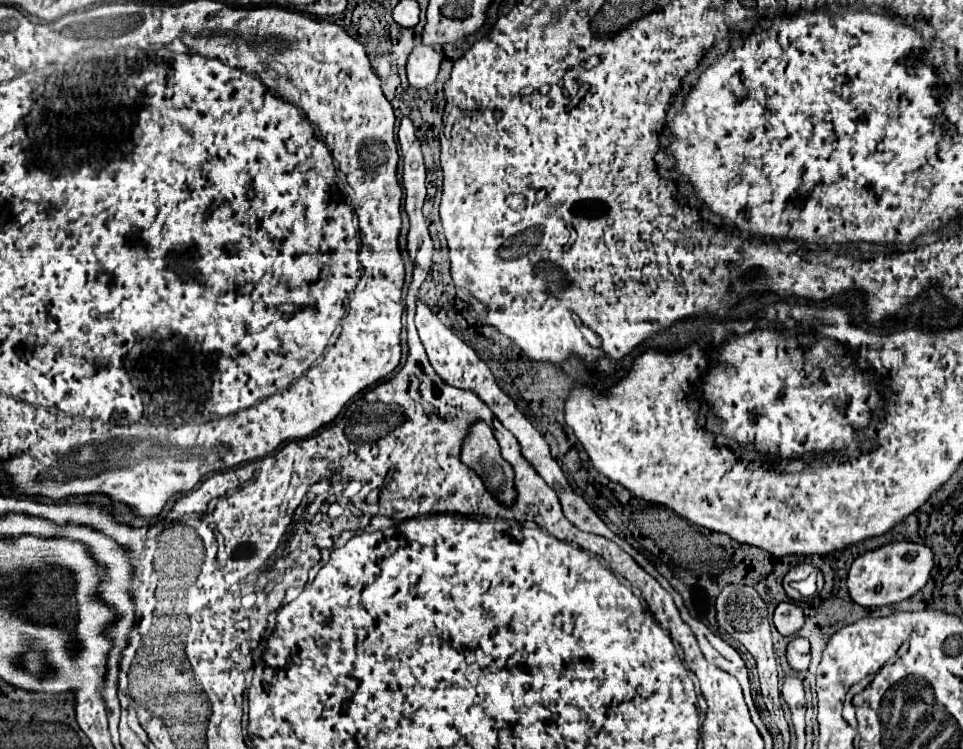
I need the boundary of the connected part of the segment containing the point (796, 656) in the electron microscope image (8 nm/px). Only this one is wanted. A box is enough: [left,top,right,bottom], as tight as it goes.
[788,638,810,672]

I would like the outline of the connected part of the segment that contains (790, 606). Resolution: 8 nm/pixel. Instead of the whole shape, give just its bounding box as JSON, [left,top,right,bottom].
[774,602,804,636]

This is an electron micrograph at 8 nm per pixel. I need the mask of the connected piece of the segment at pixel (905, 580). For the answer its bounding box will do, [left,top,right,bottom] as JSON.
[848,542,934,608]

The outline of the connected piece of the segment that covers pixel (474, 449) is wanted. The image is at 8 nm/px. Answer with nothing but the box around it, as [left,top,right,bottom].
[460,420,514,504]

